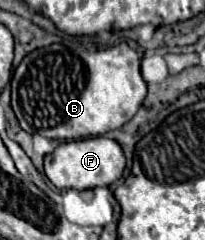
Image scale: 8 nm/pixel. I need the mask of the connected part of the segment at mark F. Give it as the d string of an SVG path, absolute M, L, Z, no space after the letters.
M89 137L89 139L79 139L79 141L65 141L65 143L59 143L53 153L45 155L45 175L57 189L83 191L83 189L95 189L95 187L109 187L123 175L123 169L125 169L123 149L117 141L109 137Z

